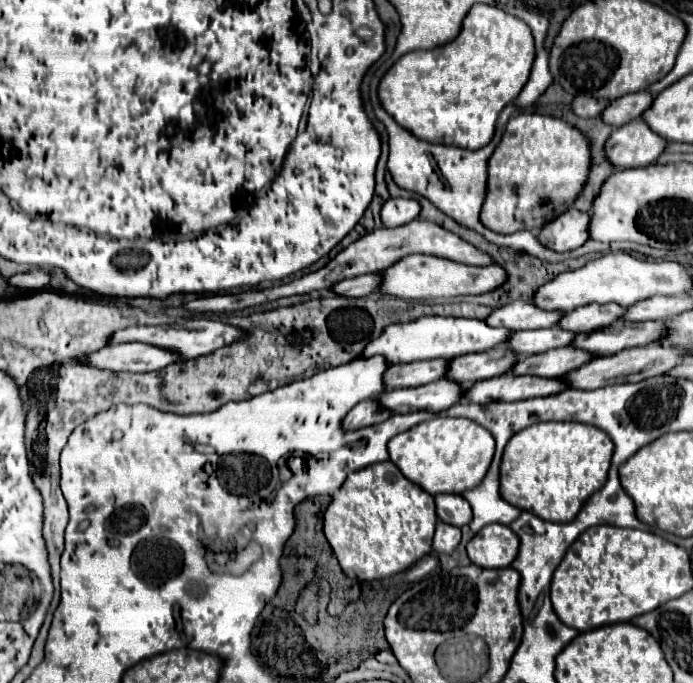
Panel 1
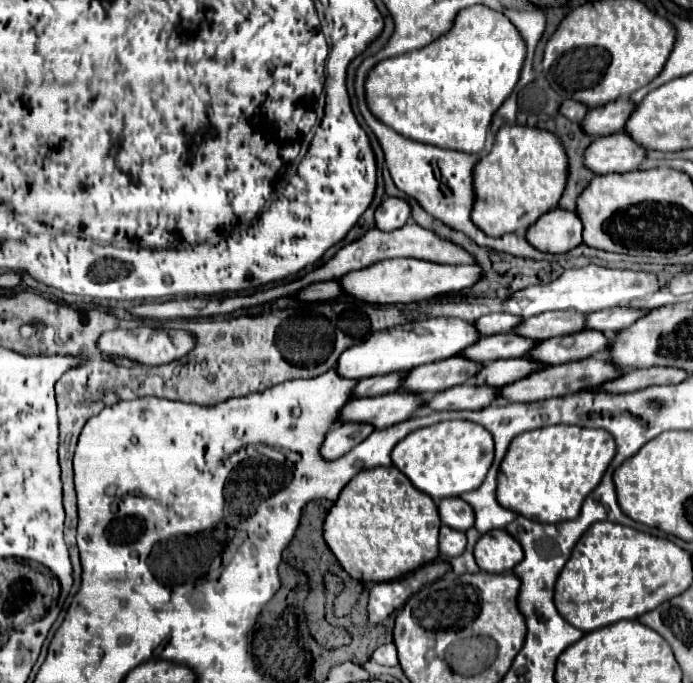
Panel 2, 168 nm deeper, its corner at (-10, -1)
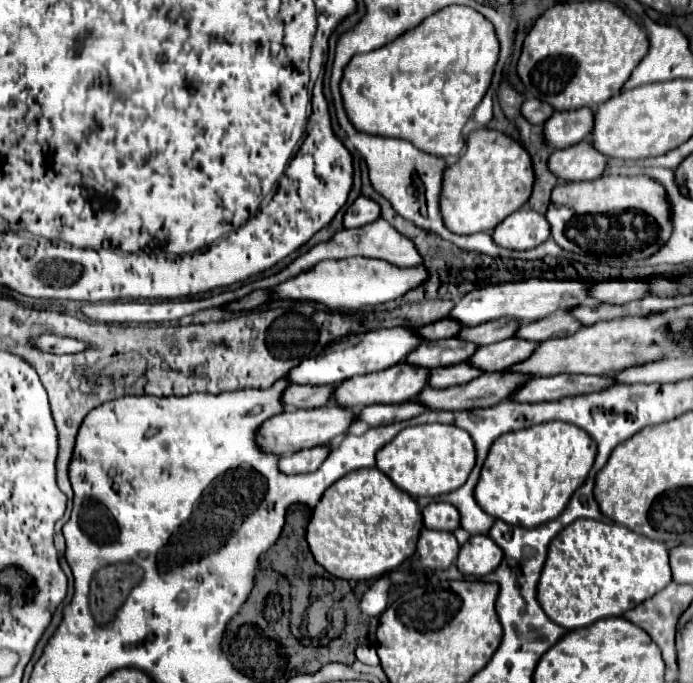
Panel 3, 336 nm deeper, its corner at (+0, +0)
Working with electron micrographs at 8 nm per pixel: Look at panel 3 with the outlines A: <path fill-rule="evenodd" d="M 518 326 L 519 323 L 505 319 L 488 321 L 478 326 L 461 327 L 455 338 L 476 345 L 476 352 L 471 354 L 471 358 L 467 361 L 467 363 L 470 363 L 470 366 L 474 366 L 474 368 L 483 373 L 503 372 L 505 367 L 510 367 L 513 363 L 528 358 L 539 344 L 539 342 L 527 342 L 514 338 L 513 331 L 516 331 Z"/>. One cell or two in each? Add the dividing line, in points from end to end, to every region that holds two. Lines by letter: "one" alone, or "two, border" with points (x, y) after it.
A: two, border (512, 337), (494, 342), (477, 347)

